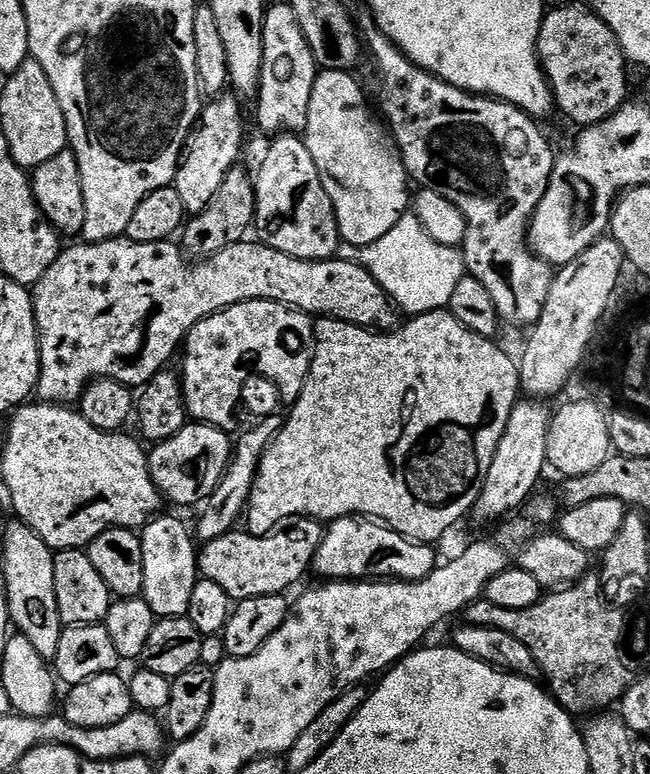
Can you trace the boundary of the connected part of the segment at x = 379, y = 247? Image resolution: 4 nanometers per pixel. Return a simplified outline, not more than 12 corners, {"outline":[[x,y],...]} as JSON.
{"outline":[[414,214],[358,262],[409,317],[447,309],[463,251]]}

